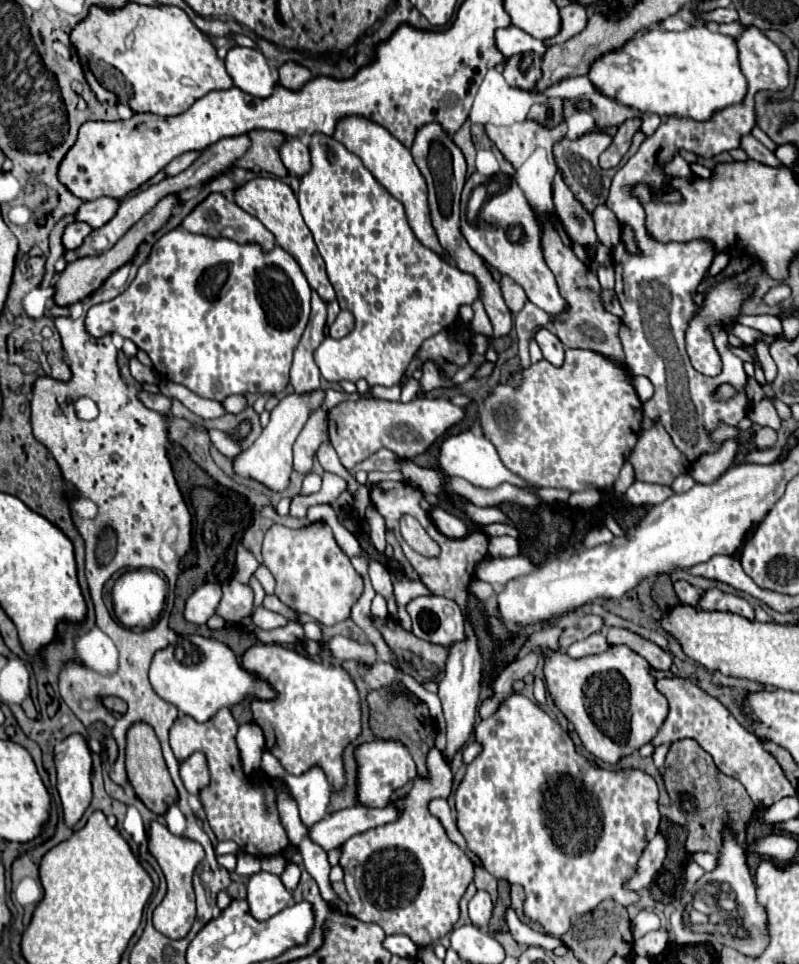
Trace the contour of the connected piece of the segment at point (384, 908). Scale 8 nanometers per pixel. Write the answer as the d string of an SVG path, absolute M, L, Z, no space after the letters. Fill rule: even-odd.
M432 748L428 752L426 768L428 778L416 776L412 780L412 788L408 792L408 798L402 802L402 816L398 818L398 822L390 822L352 836L348 842L342 844L340 856L340 864L344 868L344 884L351 898L348 904L350 915L362 922L378 924L386 934L404 934L422 948L432 946L432 942L452 930L452 926L458 922L460 898L464 896L468 884L474 880L470 858L446 836L440 820L428 812L428 802L432 798L448 798L452 788L450 766L442 760L438 748Z

